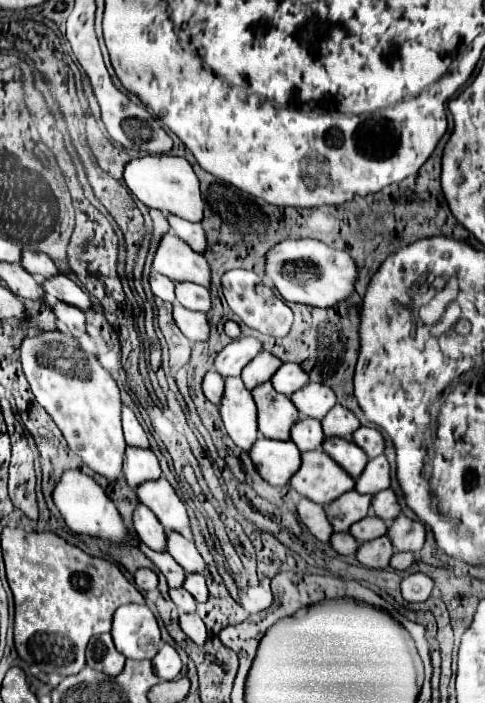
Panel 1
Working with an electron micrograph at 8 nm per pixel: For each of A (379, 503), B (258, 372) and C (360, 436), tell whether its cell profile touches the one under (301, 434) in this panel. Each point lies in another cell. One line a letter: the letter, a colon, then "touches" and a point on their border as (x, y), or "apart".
A: apart
B: apart
C: apart

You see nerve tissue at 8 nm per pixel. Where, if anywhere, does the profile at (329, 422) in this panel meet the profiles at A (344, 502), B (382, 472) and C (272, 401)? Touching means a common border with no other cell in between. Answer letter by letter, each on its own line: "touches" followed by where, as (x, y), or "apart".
A: apart
B: apart
C: apart

